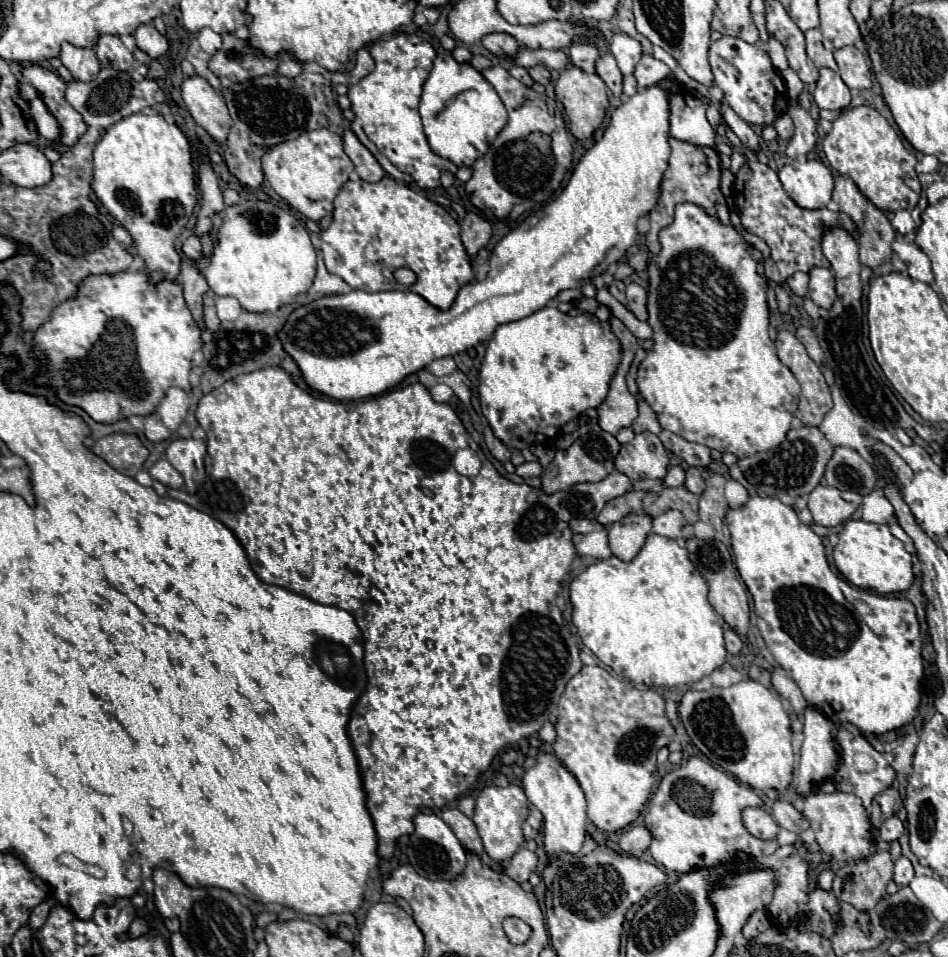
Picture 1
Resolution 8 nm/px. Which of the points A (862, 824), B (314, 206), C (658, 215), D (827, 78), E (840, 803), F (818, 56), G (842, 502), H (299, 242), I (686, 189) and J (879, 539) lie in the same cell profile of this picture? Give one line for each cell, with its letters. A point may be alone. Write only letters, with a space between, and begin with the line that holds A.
A E
B
C I
D
F
G
H
J

